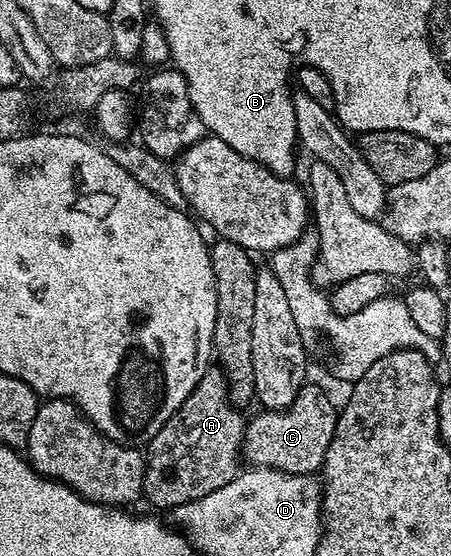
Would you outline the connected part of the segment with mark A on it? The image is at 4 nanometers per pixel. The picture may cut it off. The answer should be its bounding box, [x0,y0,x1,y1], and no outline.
[143,368,246,512]

